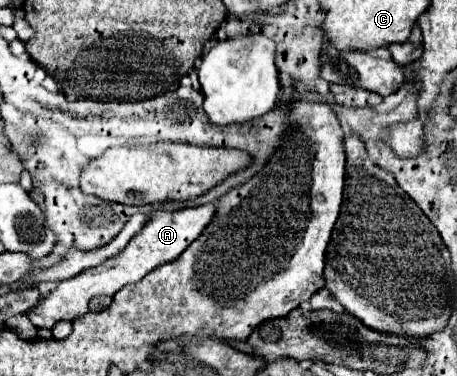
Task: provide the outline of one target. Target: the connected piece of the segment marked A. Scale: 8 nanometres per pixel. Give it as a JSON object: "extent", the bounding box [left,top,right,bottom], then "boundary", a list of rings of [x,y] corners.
{"extent":[32,201,216,327],"boundary":[[[216,201],[202,207],[190,207],[174,213],[166,211],[152,211],[148,215],[148,221],[144,227],[128,241],[128,245],[122,249],[122,253],[110,257],[98,267],[86,269],[78,273],[72,279],[60,281],[58,287],[32,309],[32,323],[36,327],[54,327],[58,321],[74,321],[80,315],[86,315],[88,303],[96,295],[114,295],[118,289],[122,289],[128,283],[140,281],[144,275],[148,275],[152,269],[174,261],[206,227],[206,223],[212,221],[216,209]]]}

